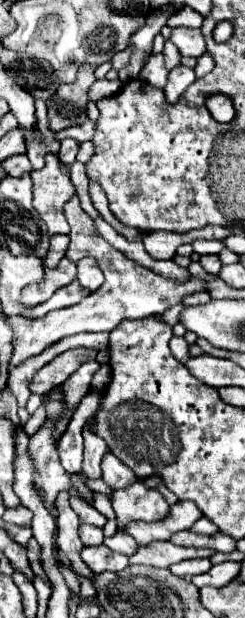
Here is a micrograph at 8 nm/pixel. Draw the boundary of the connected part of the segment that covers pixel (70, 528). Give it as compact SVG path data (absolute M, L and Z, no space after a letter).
M59 493L59 497L55 499L55 509L57 509L57 547L69 557L73 569L85 577L93 577L93 573L89 571L87 565L83 565L79 553L83 549L83 543L79 539L79 517L77 513L71 509L69 505L69 495L67 493Z

